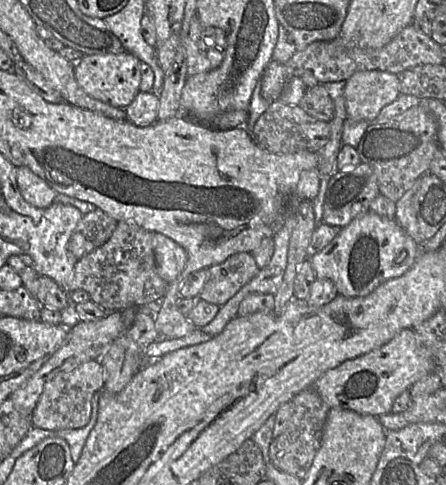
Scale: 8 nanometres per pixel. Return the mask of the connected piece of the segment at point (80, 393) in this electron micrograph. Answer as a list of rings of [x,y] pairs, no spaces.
[[[91,360],[60,372],[46,383],[32,414],[32,426],[47,430],[63,430],[85,426],[91,415],[92,398],[105,384],[105,371],[100,360]]]

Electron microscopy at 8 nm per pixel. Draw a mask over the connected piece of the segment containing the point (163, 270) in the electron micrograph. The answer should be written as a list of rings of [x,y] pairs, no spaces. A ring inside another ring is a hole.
[[[154,234],[154,254],[157,272],[167,283],[172,283],[187,263],[185,249],[163,234]]]

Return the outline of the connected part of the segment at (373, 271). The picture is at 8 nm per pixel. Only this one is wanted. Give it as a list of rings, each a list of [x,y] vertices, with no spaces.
[[[367,211],[341,228],[326,247],[307,259],[312,264],[316,279],[331,280],[338,295],[363,297],[383,282],[403,275],[414,264],[420,250],[421,245],[395,219]]]

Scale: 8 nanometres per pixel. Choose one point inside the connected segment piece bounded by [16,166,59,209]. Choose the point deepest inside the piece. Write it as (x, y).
(36, 191)

